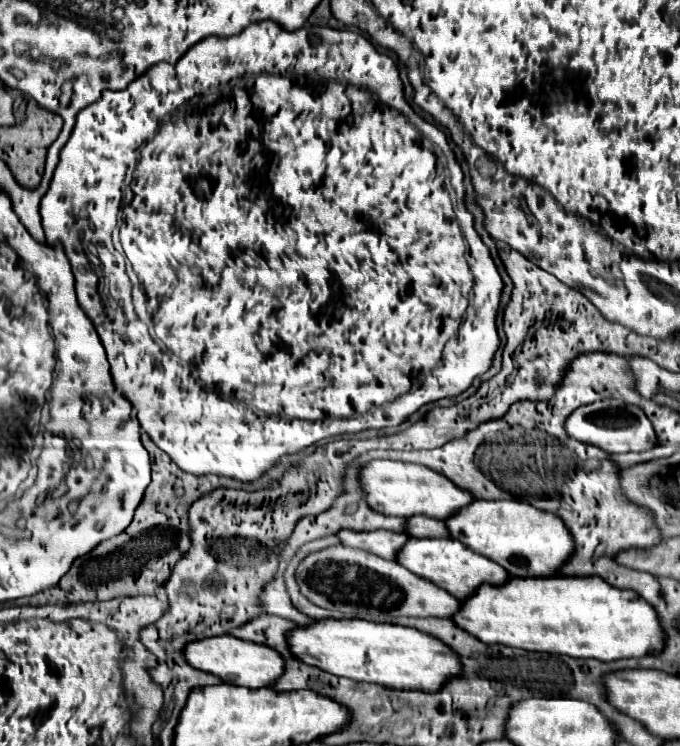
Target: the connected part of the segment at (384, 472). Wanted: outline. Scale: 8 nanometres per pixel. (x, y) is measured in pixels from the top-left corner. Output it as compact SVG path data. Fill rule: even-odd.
M372 460L360 470L360 486L364 490L366 504L384 516L430 516L436 520L446 520L448 514L458 512L474 500L474 496L462 488L456 488L446 476L420 466L392 460Z

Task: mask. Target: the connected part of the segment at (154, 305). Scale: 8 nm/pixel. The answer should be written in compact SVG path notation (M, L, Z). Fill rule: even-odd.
M272 20L266 22L256 22L250 24L248 28L244 28L240 34L230 36L230 38L220 38L220 36L210 36L202 42L198 42L194 48L190 48L190 52L186 52L186 56L182 56L182 60L178 60L178 64L170 66L170 64L156 64L152 66L146 74L142 74L138 80L134 80L126 90L120 92L104 92L102 98L94 104L90 104L88 108L84 108L79 112L74 126L74 132L68 140L68 144L62 148L60 152L60 162L54 170L54 178L50 182L48 192L42 198L40 204L40 214L42 214L42 226L44 226L44 234L46 234L46 242L52 242L52 238L58 238L64 246L64 252L72 264L72 272L76 278L76 294L78 294L78 304L84 310L84 314L92 320L100 342L106 350L108 362L110 362L110 372L112 372L112 380L114 386L120 388L124 392L126 398L130 398L130 402L136 408L136 418L142 426L142 430L154 440L154 444L164 450L184 472L192 472L192 474L218 474L218 476L230 476L236 480L256 480L262 472L266 472L270 466L274 466L274 462L282 456L282 454L294 454L300 448L326 440L330 436L338 436L344 432L360 432L366 428L384 428L384 426L396 426L402 420L406 420L410 414L414 414L420 406L440 400L440 398L448 398L448 396L458 396L460 392L464 392L476 376L484 374L490 364L492 364L492 356L500 344L498 340L498 332L496 332L496 314L498 314L498 304L500 304L500 292L502 292L502 278L490 258L488 248L482 244L480 236L474 230L474 218L466 209L464 204L464 186L462 186L462 170L454 160L454 154L448 148L446 136L442 130L426 124L418 114L414 114L414 110L408 106L408 102L404 100L404 92L402 92L402 82L398 76L398 68L394 64L392 58L388 58L386 54L380 54L366 36L362 36L360 32L354 30L334 30L334 28L326 28L326 26L302 26L294 32L286 32L282 30L278 24L274 24ZM132 172L132 180L130 184L126 184L126 192L122 193L126 174ZM448 188L452 188L456 193L456 206L452 208L452 200L448 194ZM121 212L124 224L120 228L119 236L123 250L117 250L112 244L112 232L116 228L116 224ZM127 263L131 264L136 270L140 284L142 284L142 294L133 300L132 304L132 282L128 280L126 274ZM268 416L276 416L276 420L284 418L300 418L300 420L326 420L328 426L320 426L318 430L312 428L310 422L272 422L268 420Z

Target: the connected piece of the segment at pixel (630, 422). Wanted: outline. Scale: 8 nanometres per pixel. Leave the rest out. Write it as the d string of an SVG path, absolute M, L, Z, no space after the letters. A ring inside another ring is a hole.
M608 398L608 400L600 400L600 402L592 402L592 404L576 408L566 418L564 430L568 436L572 436L584 444L596 446L604 452L610 452L610 454L642 452L656 444L656 432L654 432L650 420L646 418L646 414L638 406L626 404L616 398Z

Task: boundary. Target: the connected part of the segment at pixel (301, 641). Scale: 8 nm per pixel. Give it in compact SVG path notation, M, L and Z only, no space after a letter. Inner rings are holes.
M326 618L290 630L286 642L290 654L304 664L322 668L334 676L344 676L356 682L374 682L396 690L438 692L448 678L460 674L458 656L450 652L446 644L414 628L394 624Z

